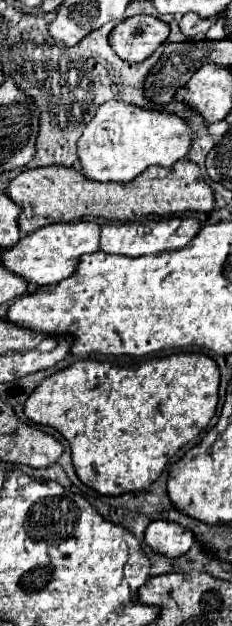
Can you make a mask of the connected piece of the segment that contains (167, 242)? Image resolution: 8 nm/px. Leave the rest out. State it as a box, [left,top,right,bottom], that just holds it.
[99,217,201,257]

